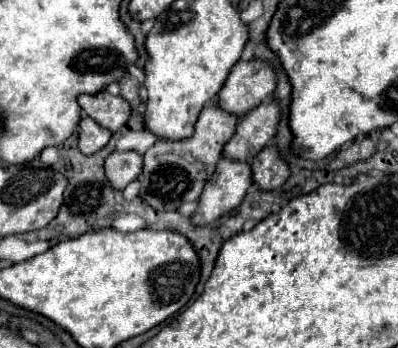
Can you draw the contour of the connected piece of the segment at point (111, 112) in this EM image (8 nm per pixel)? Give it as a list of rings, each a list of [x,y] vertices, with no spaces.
[[[99,92],[93,96],[85,94],[85,96],[81,96],[79,104],[81,104],[81,110],[89,118],[93,118],[97,124],[109,128],[111,132],[121,130],[131,116],[129,102],[125,98],[113,96],[109,92]]]

